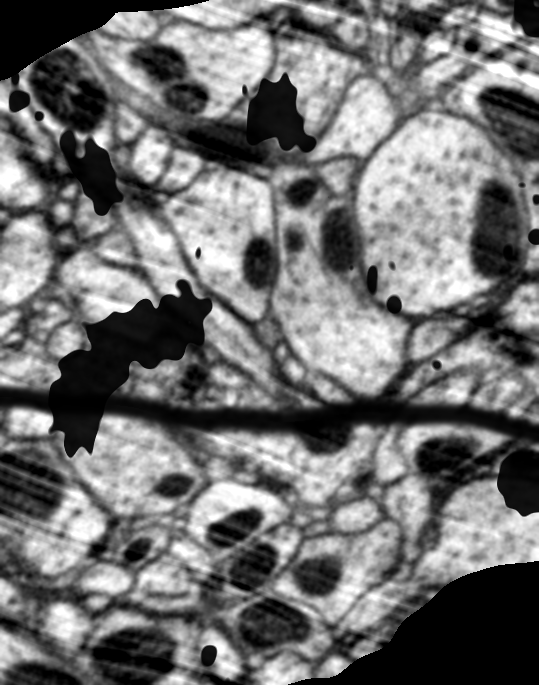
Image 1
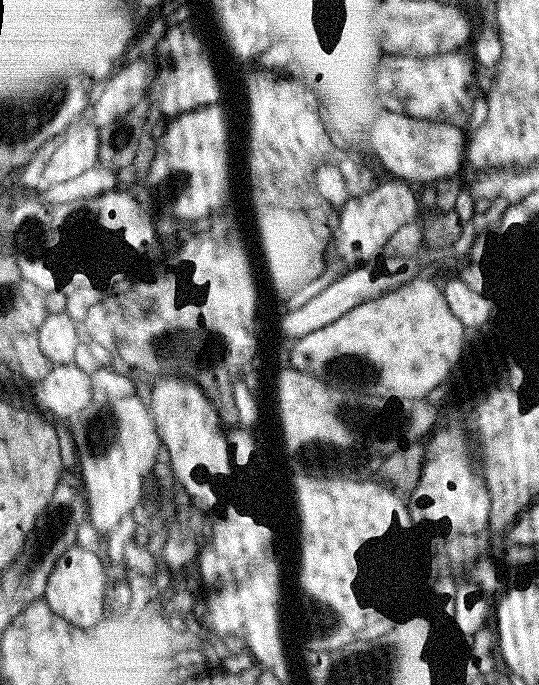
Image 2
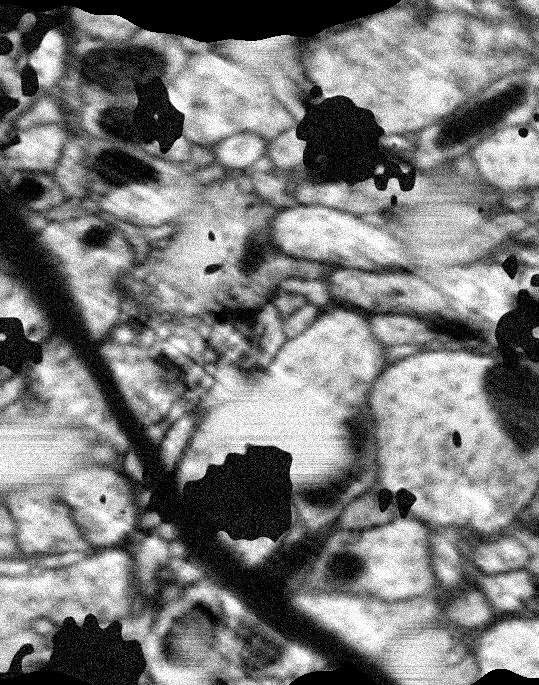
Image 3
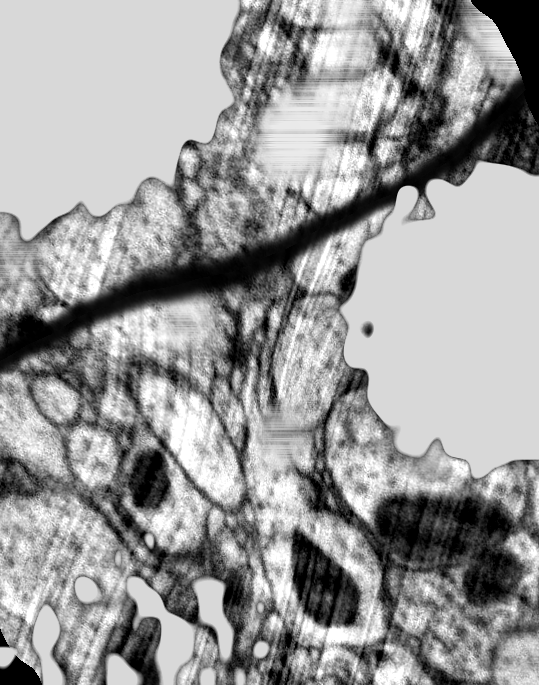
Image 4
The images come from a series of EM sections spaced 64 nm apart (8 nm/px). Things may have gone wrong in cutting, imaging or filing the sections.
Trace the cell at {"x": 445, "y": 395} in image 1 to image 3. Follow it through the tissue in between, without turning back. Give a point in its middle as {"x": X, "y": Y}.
{"x": 331, "y": 238}

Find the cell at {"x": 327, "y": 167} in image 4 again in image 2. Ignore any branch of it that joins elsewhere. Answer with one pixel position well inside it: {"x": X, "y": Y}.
{"x": 367, "y": 224}

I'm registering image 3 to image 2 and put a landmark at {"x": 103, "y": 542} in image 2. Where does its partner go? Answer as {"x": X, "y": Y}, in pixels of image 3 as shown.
{"x": 472, "y": 185}

